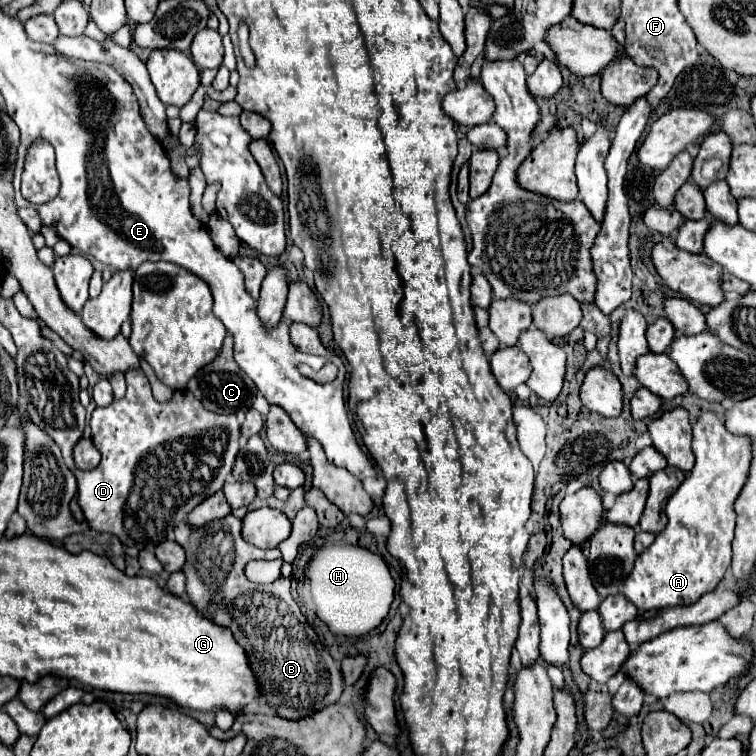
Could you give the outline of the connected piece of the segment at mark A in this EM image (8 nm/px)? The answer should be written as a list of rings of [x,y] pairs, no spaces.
[[[708,411],[694,423],[692,451],[696,455],[696,465],[668,499],[666,529],[656,535],[648,551],[638,555],[630,579],[624,583],[624,595],[640,611],[694,603],[722,581],[732,563],[736,525],[732,505],[748,477],[750,443],[746,437],[728,433],[724,419]]]

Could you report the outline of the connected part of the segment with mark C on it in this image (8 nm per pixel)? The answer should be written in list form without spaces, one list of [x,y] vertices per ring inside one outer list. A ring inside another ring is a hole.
[[[226,335],[224,345],[220,355],[208,363],[206,367],[202,367],[188,383],[188,389],[196,395],[196,399],[200,399],[200,403],[208,409],[208,411],[216,411],[216,413],[236,413],[240,419],[244,417],[244,413],[252,407],[252,401],[256,397],[256,385],[252,383],[252,379],[240,371],[238,363],[232,357],[232,335]]]

